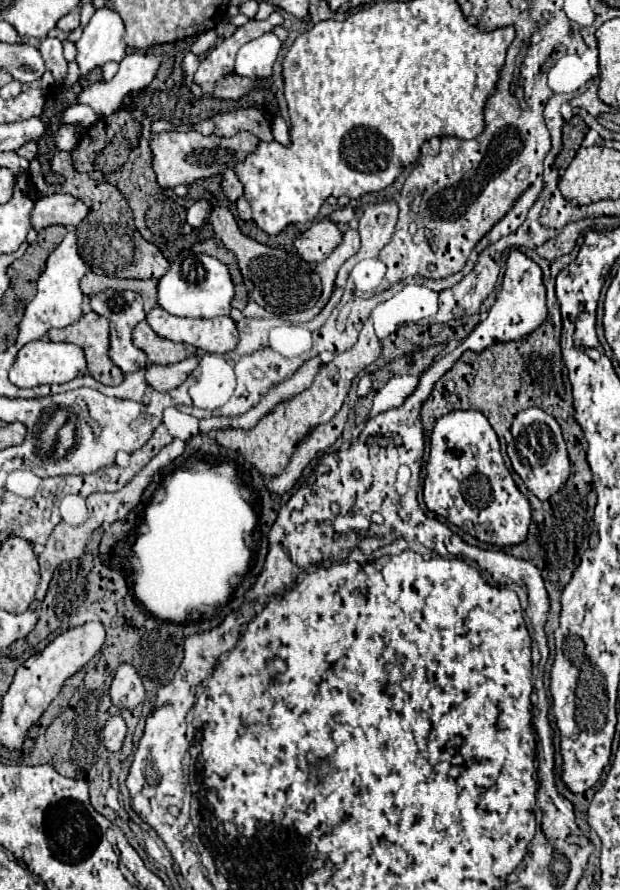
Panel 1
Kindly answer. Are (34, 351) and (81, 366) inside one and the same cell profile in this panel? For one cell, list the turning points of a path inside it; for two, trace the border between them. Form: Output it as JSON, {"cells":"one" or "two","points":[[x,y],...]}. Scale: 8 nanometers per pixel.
{"cells":"one","points":[[58,350]]}

